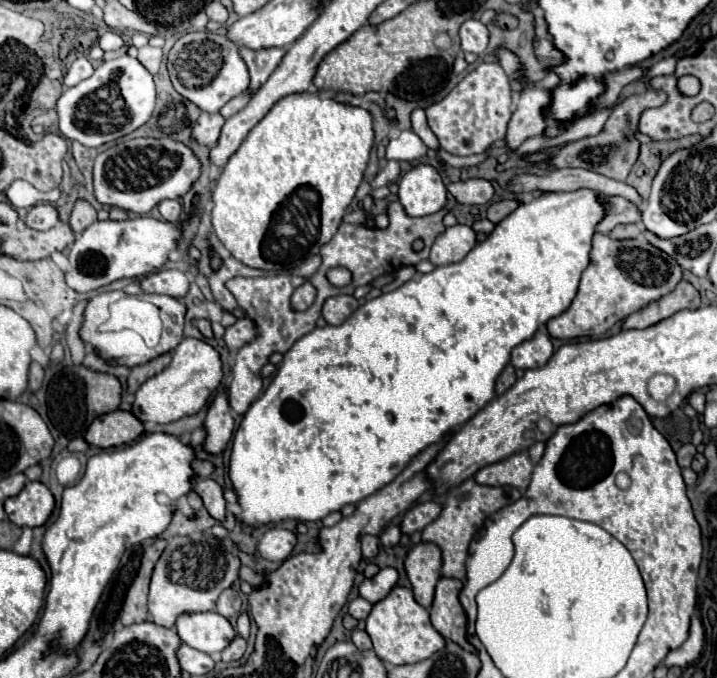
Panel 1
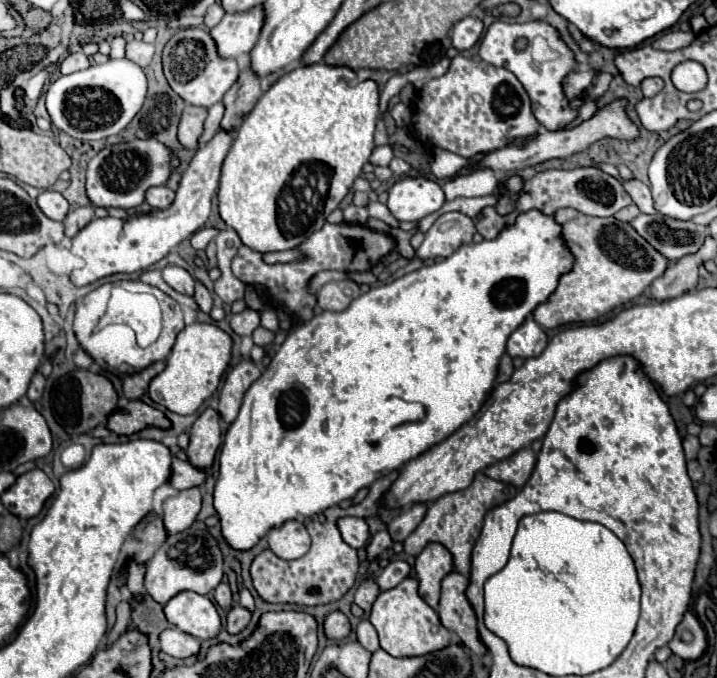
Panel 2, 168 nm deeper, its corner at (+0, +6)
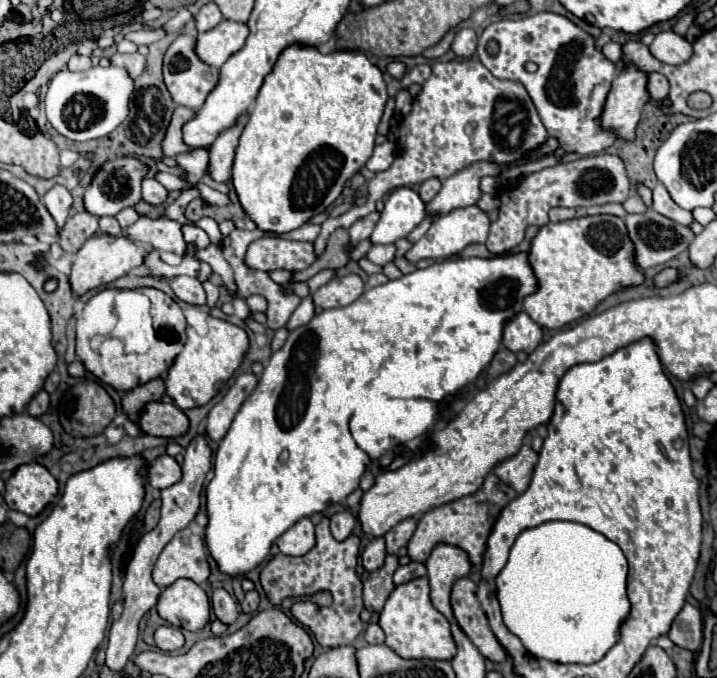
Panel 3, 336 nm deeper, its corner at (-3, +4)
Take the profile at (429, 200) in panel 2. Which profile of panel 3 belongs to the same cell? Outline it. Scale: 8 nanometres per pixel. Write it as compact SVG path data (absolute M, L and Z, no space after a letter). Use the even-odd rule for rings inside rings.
M408 187L394 189L384 203L380 219L370 235L372 245L386 245L406 237L426 217L424 201Z

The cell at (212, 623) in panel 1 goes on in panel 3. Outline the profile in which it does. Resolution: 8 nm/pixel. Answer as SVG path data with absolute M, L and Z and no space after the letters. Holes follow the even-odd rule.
M178 579L162 589L158 597L158 613L174 627L200 631L208 623L210 601L200 585L190 579Z

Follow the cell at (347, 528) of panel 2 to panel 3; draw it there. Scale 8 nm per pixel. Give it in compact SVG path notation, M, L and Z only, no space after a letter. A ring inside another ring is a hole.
M338 511L330 517L330 531L332 531L334 539L338 539L338 541L344 541L352 533L354 525L356 525L356 519L350 511Z

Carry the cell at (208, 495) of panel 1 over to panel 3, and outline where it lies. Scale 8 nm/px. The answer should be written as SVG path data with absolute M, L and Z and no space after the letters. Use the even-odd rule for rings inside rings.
M160 455L154 463L150 463L146 479L154 489L166 489L178 483L182 477L182 469L170 455Z

